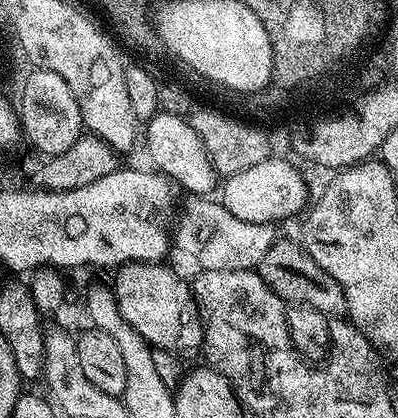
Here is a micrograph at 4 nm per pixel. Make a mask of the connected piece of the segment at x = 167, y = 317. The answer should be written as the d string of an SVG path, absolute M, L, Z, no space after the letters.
M131 261L114 270L113 288L117 307L125 315L125 323L137 331L157 349L167 349L176 355L184 355L190 349L198 350L203 344L203 321L195 302L192 286L178 277L167 263Z

